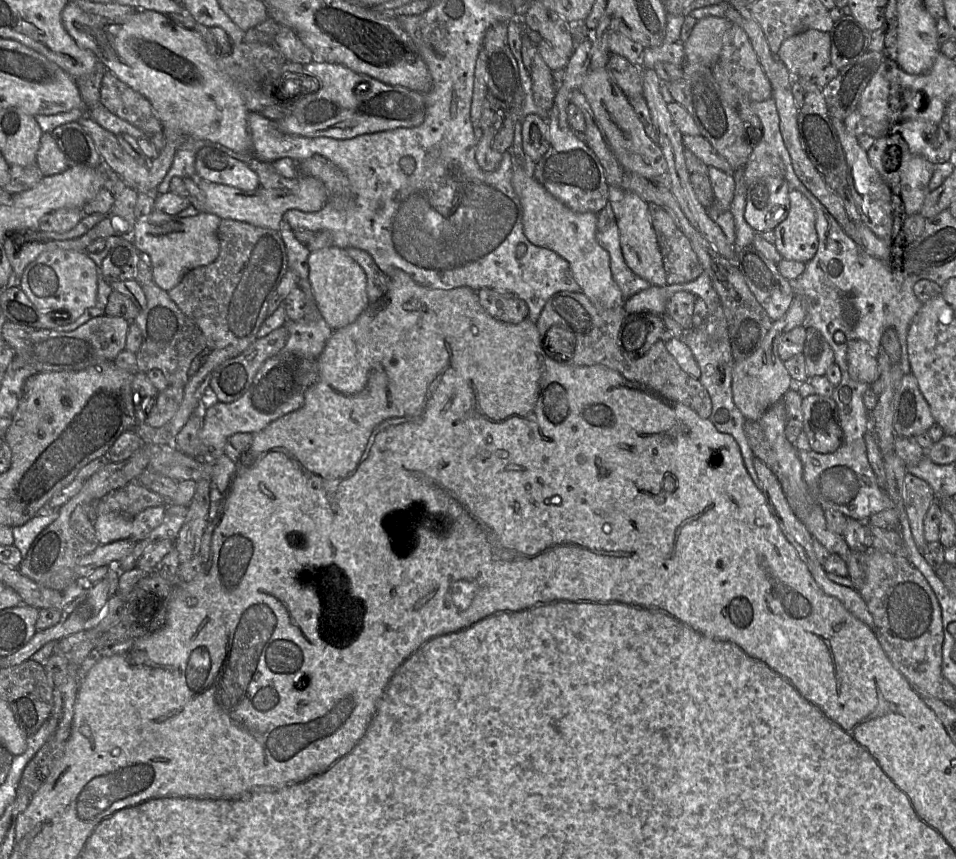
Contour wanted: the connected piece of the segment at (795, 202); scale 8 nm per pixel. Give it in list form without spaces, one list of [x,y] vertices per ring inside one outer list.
[[[789,191],[789,210],[784,221],[772,231],[774,245],[784,260],[807,263],[818,250],[815,211],[811,202],[799,191]]]

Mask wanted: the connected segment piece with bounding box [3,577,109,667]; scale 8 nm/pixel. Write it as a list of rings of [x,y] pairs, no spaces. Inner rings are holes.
[[[106,577],[96,583],[85,585],[82,594],[61,610],[60,621],[48,629],[36,631],[34,636],[24,647],[14,654],[4,657],[3,667],[23,663],[24,661],[30,659],[33,654],[35,654],[49,642],[57,642],[69,635],[94,628],[99,623],[105,612],[105,608],[109,599],[108,586],[109,582]]]

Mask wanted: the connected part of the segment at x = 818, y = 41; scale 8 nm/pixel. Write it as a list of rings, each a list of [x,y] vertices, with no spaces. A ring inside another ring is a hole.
[[[807,30],[786,39],[776,58],[794,78],[815,79],[831,61],[829,33]]]

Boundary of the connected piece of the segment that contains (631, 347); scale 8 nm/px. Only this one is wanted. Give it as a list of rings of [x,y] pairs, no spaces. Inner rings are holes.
[[[651,312],[626,315],[619,331],[619,347],[626,358],[636,360],[661,340],[665,330],[661,315]]]

